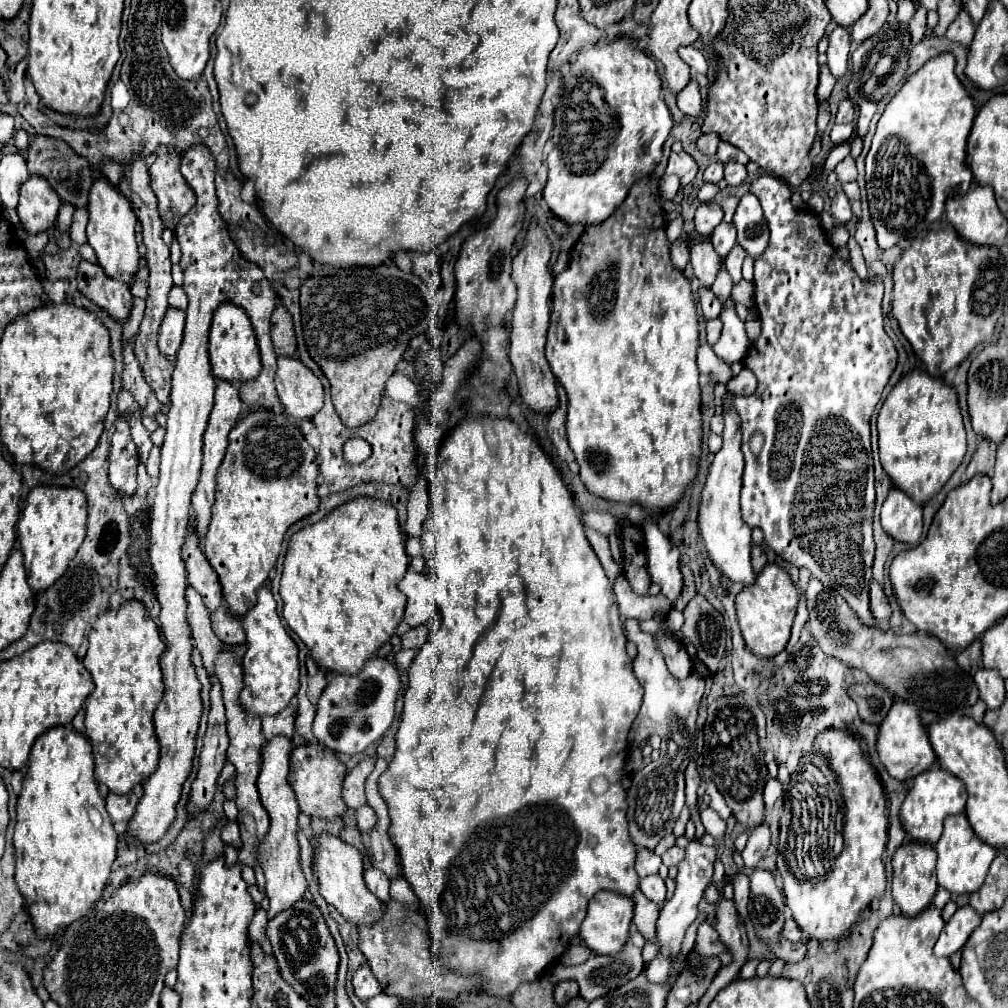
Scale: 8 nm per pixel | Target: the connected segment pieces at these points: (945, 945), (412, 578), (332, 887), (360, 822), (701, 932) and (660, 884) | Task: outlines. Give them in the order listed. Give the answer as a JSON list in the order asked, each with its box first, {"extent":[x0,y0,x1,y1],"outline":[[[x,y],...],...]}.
[{"extent":[933,905,981,957],"outline":[[[969,905],[959,907],[955,915],[945,923],[933,953],[937,957],[951,957],[967,943],[969,935],[979,927],[979,923],[981,923],[981,917]]]},{"extent":[397,567,437,627],"outline":[[[409,567],[405,577],[397,585],[407,595],[407,609],[405,609],[405,621],[409,627],[423,625],[431,613],[437,609],[435,597],[433,597],[433,583],[427,575],[417,573]]]},{"extent":[313,831,383,925],"outline":[[[329,831],[315,835],[315,841],[317,841],[317,851],[313,853],[313,871],[315,871],[317,883],[319,883],[321,897],[331,907],[335,907],[343,917],[347,917],[353,925],[373,923],[381,915],[383,903],[371,891],[367,891],[367,887],[363,883],[363,857],[361,857],[361,853],[353,845],[331,835]]]},{"extent":[355,805,375,831],"outline":[[[363,805],[355,811],[355,821],[357,821],[357,829],[359,831],[371,831],[375,827],[375,811],[369,805]]]},{"extent":[693,921,727,957],"outline":[[[701,921],[701,925],[697,927],[697,939],[695,939],[695,949],[693,949],[699,957],[707,957],[707,955],[717,955],[727,951],[725,945],[719,941],[717,931],[707,923]]]},{"extent":[639,875,665,905],"outline":[[[659,875],[643,877],[639,887],[641,887],[641,891],[647,899],[651,899],[657,905],[663,905],[663,901],[665,901],[665,881]]]}]

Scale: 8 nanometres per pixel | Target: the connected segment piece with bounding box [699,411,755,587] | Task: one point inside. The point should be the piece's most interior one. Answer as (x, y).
(727, 538)

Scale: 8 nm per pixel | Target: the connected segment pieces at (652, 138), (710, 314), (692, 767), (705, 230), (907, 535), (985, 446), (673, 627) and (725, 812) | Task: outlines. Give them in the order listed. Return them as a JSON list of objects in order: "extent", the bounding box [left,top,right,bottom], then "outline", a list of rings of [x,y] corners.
[{"extent":[543,37,673,227],"outline":[[[621,37],[621,39],[615,39],[611,43],[599,43],[591,49],[583,49],[575,61],[571,61],[569,69],[563,71],[563,95],[561,95],[561,105],[555,109],[555,129],[553,129],[553,149],[547,157],[547,165],[549,165],[549,179],[547,179],[547,185],[543,189],[543,199],[545,203],[549,205],[549,209],[553,211],[553,215],[557,219],[561,219],[563,223],[567,225],[583,225],[583,227],[591,227],[595,223],[603,223],[603,219],[607,219],[627,197],[629,189],[633,183],[637,183],[639,179],[651,175],[655,171],[655,167],[659,165],[661,161],[661,155],[663,155],[663,143],[667,141],[669,133],[671,133],[671,127],[673,127],[673,119],[671,119],[671,113],[661,97],[661,79],[657,75],[657,65],[655,61],[641,53],[637,47],[633,47],[633,43],[627,39],[627,37]]]},{"extent":[699,287,723,319],"outline":[[[699,287],[699,303],[701,303],[701,309],[703,309],[703,315],[705,319],[717,319],[721,315],[721,309],[723,309],[723,303],[713,295],[711,289],[707,287]]]},{"extent":[685,761,699,807],"outline":[[[695,761],[689,763],[689,767],[687,767],[687,771],[685,771],[685,781],[687,781],[687,805],[695,807],[697,789],[699,789],[699,772]]]},{"extent":[695,201,723,237],"outline":[[[709,201],[709,203],[701,203],[695,211],[695,231],[703,237],[709,237],[713,233],[713,229],[723,221],[723,211],[717,203]]]},{"extent":[881,487,923,545],"outline":[[[893,487],[881,507],[881,523],[891,539],[917,545],[923,533],[923,517],[921,505],[903,495],[897,487]]]},{"extent":[967,441,995,479],"outline":[[[981,441],[977,453],[973,455],[969,467],[967,467],[967,479],[975,477],[975,475],[989,475],[995,463],[995,445],[991,441]]]},{"extent":[665,609,684,632],"outline":[[[676,609],[671,610],[665,617],[666,629],[676,632],[680,630],[684,623],[683,613]]]},{"extent":[707,783,731,819],"outline":[[[711,783],[709,787],[707,787],[707,793],[709,793],[709,797],[711,797],[711,801],[709,801],[709,807],[711,809],[715,809],[723,819],[727,819],[727,817],[731,817],[731,809],[725,805],[725,799],[723,799],[723,795],[717,791],[717,787]]]}]

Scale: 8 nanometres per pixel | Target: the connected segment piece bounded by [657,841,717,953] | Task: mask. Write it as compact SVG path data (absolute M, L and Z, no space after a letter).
M691 841L685 859L679 863L679 873L677 873L677 891L671 901L667 901L661 909L659 921L657 921L657 935L659 935L659 951L661 953L677 953L683 941L683 935L687 927L697 919L697 903L703 899L703 891L713 875L713 861L717 859L717 849L703 845L699 841Z

